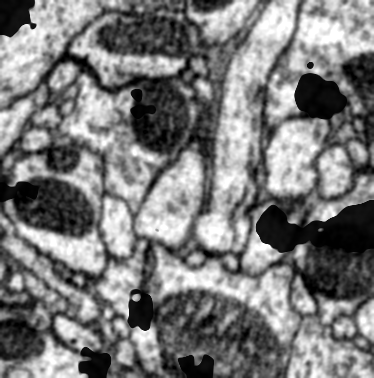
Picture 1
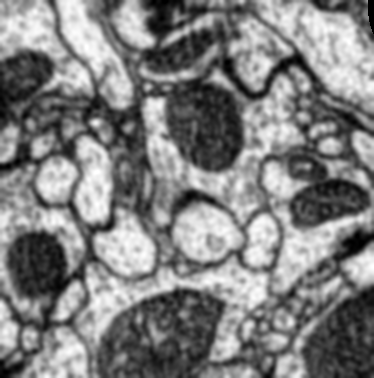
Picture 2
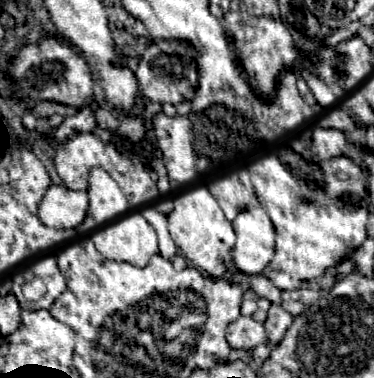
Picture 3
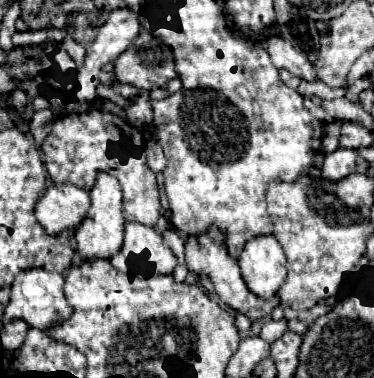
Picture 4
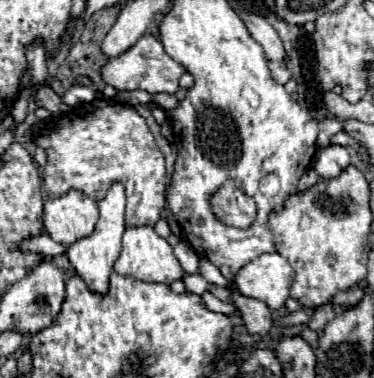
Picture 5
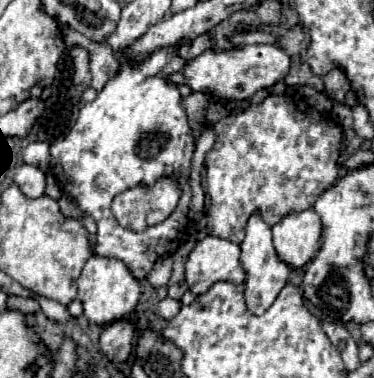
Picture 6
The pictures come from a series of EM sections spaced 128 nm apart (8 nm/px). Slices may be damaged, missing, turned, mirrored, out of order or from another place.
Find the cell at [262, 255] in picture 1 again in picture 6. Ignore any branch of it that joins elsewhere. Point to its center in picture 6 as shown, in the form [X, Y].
[212, 260]

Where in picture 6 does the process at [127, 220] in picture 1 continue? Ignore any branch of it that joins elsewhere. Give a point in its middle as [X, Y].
[106, 289]

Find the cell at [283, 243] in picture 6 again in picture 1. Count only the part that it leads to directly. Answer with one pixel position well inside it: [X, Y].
[335, 173]

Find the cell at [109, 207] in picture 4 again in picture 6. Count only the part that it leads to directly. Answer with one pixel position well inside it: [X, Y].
[266, 274]

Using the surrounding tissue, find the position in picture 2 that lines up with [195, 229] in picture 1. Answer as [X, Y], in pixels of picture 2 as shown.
[182, 240]

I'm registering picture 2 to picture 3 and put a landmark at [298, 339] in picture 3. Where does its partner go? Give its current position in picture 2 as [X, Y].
[303, 348]

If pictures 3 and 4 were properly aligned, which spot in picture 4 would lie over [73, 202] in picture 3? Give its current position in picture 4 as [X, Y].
[63, 186]

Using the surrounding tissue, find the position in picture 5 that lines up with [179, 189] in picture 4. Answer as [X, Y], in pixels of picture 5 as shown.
[180, 190]

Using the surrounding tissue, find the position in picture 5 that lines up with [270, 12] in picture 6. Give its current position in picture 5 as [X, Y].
[104, 23]

